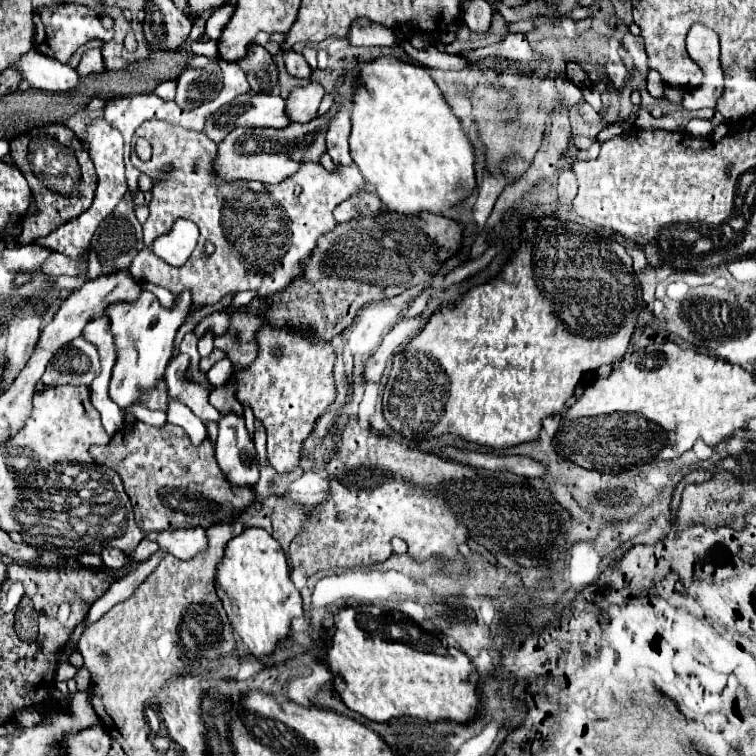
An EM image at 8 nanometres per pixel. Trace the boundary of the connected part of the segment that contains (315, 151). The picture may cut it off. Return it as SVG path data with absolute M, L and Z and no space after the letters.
M334 106L322 118L314 118L308 124L290 124L282 130L236 128L218 144L212 170L216 170L216 174L220 174L224 182L258 180L264 184L278 184L284 178L292 176L302 164L320 160L320 156L326 152L326 126L328 126L328 116L332 112Z

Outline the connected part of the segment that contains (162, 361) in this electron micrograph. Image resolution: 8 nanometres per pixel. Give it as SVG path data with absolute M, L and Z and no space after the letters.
M182 290L176 298L172 308L162 306L154 294L142 292L136 302L114 302L106 306L104 314L110 318L112 334L118 348L118 360L112 372L108 396L120 408L128 408L130 404L140 402L140 394L148 388L154 388L158 380L164 376L164 368L172 358L174 338L180 326L186 322L192 310L192 292Z

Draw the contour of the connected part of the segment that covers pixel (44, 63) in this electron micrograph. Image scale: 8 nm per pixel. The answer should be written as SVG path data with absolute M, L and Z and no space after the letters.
M34 50L24 54L24 58L14 64L14 70L18 70L22 74L22 80L26 80L36 90L66 92L78 84L78 74L74 68Z

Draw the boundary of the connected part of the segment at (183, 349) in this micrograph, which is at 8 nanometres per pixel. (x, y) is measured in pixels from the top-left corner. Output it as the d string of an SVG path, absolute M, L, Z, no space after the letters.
M186 334L184 340L180 342L180 353L188 354L192 358L192 370L194 370L194 374L202 376L202 372L198 368L200 356L198 356L198 350L196 350L196 342L198 342L198 338L194 334Z

